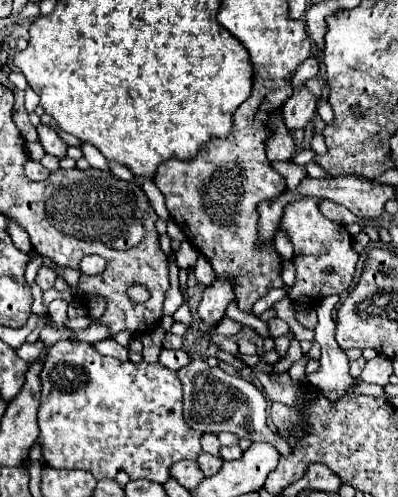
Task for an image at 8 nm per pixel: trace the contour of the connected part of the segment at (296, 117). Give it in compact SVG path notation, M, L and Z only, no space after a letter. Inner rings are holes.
M303 86L301 92L293 94L285 104L283 104L283 122L287 126L289 132L295 132L295 130L303 130L313 112L315 112L315 96Z

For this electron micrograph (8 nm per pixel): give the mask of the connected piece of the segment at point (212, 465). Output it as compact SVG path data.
M205 452L199 454L199 458L197 458L197 466L199 466L199 470L201 470L205 476L217 474L219 468L221 468L221 464L223 464L223 460L219 460L219 458L211 456L211 454L205 454Z

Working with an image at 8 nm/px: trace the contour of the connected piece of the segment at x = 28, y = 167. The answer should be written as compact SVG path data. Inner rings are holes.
M27 160L25 162L25 176L29 180L47 180L49 178L49 170L41 166L41 162L35 160Z

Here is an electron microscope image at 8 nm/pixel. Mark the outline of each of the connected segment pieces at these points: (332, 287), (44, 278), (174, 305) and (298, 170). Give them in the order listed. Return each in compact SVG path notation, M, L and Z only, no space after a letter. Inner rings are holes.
M303 198L285 208L285 214L279 222L279 228L289 236L293 244L293 264L295 264L295 284L287 288L287 296L293 302L319 302L325 296L331 294L341 294L343 290L349 288L353 274L355 274L355 264L359 254L353 248L351 236L347 230L343 230L341 224L335 224L327 220L319 212L319 202L321 198ZM331 266L335 274L325 276L323 270Z
M43 264L43 266L39 268L37 276L35 276L35 282L41 286L41 290L47 290L47 288L53 288L53 282L55 282L55 278L57 278L55 270Z
M177 284L177 288L171 288L171 290L167 292L165 314L173 314L181 304L183 304L183 296L181 296L181 292L179 292L179 284Z
M271 162L271 166L273 166L273 170L277 170L285 178L285 184L289 190L297 188L299 182L307 176L305 166L295 166L293 162Z

